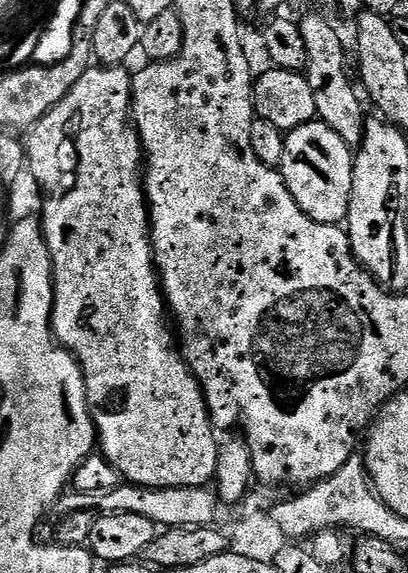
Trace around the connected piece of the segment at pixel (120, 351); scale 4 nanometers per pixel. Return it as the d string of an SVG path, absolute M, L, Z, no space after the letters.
M90 67L82 79L72 88L69 95L72 101L80 101L80 109L68 109L68 113L84 113L84 133L80 133L80 185L72 197L64 201L52 201L48 205L48 230L44 232L44 242L48 245L48 254L52 257L52 332L59 344L76 358L80 372L84 374L83 388L86 401L96 408L94 412L94 432L98 438L98 449L105 461L120 472L125 482L133 485L145 485L147 489L169 489L170 487L204 487L215 478L218 457L222 448L216 442L217 430L208 414L208 402L204 400L204 390L196 382L196 376L188 368L179 348L174 344L174 333L164 322L166 303L162 298L162 286L158 280L158 270L152 251L150 232L150 214L146 206L146 194L141 182L130 174L141 168L138 156L138 137L130 128L130 110L132 108L132 77L124 67Z

